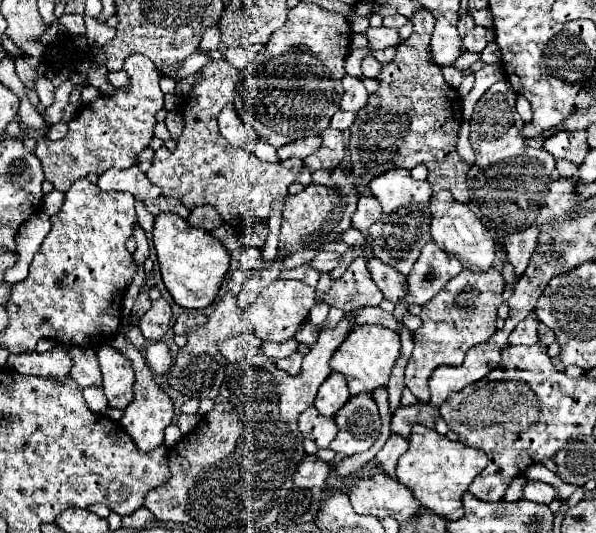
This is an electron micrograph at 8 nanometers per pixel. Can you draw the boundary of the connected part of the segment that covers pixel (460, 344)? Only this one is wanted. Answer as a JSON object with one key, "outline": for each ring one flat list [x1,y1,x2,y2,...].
{"outline":[[489,268,487,272,463,270,459,276,451,278,451,282,447,282,447,286,443,286,443,290,431,302,423,306,419,316,423,324,419,330,415,330,415,348,405,368,405,386,419,398,419,402,427,402,427,380,437,366,463,364,467,350,487,342,497,330,495,320,497,306,503,302,503,288,505,280,495,268]]}

